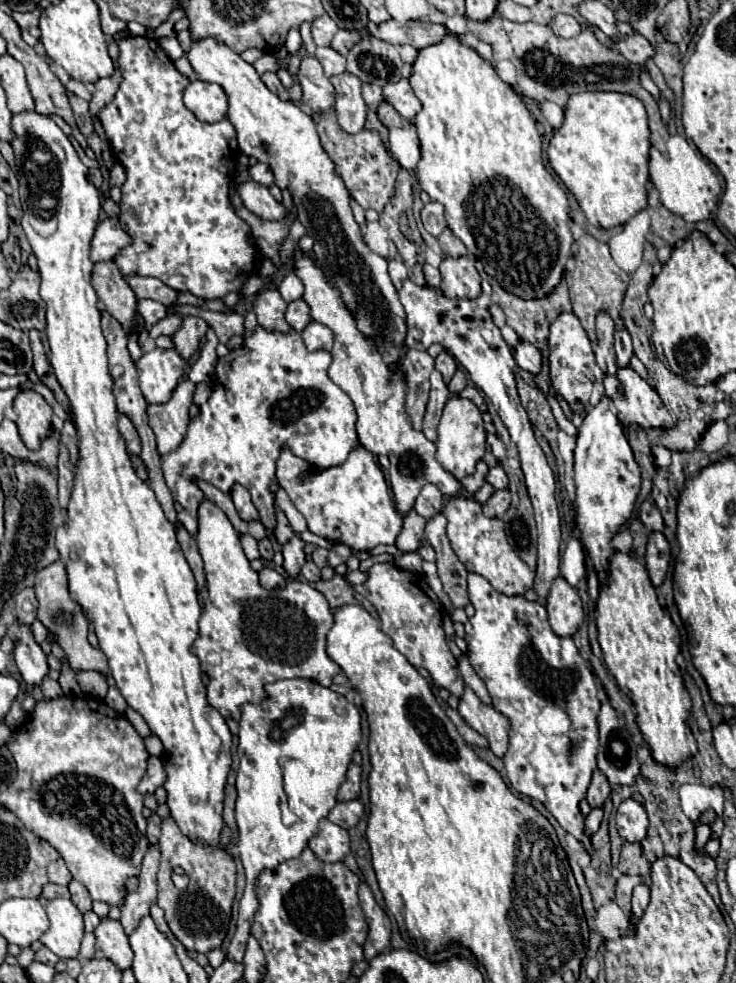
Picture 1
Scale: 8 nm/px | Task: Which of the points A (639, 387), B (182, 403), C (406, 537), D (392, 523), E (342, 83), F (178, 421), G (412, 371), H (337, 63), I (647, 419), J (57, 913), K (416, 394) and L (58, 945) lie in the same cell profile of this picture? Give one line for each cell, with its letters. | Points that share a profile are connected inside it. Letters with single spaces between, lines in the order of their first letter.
A I
B F
C
D
E
G K
H
J L

